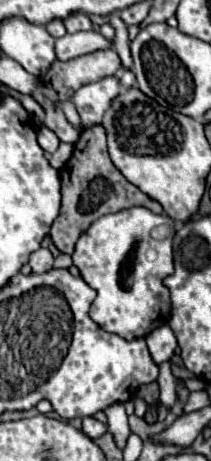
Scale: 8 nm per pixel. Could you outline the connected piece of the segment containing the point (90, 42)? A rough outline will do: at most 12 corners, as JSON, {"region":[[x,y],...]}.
{"region":[[97,31],[55,41],[59,61],[69,61],[111,43]]}

